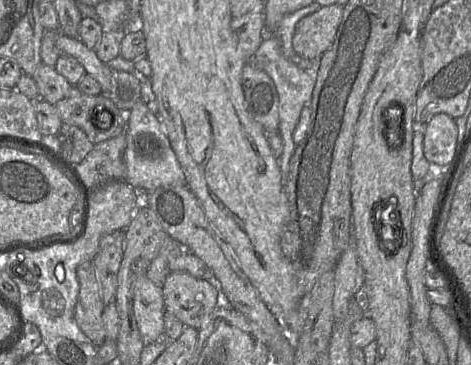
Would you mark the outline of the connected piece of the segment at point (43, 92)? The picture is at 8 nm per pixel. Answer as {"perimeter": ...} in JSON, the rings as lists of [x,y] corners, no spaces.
{"perimeter":[[[41,63],[32,77],[36,82],[40,98],[52,105],[68,96],[72,88],[72,85],[55,70],[54,66]]]}

